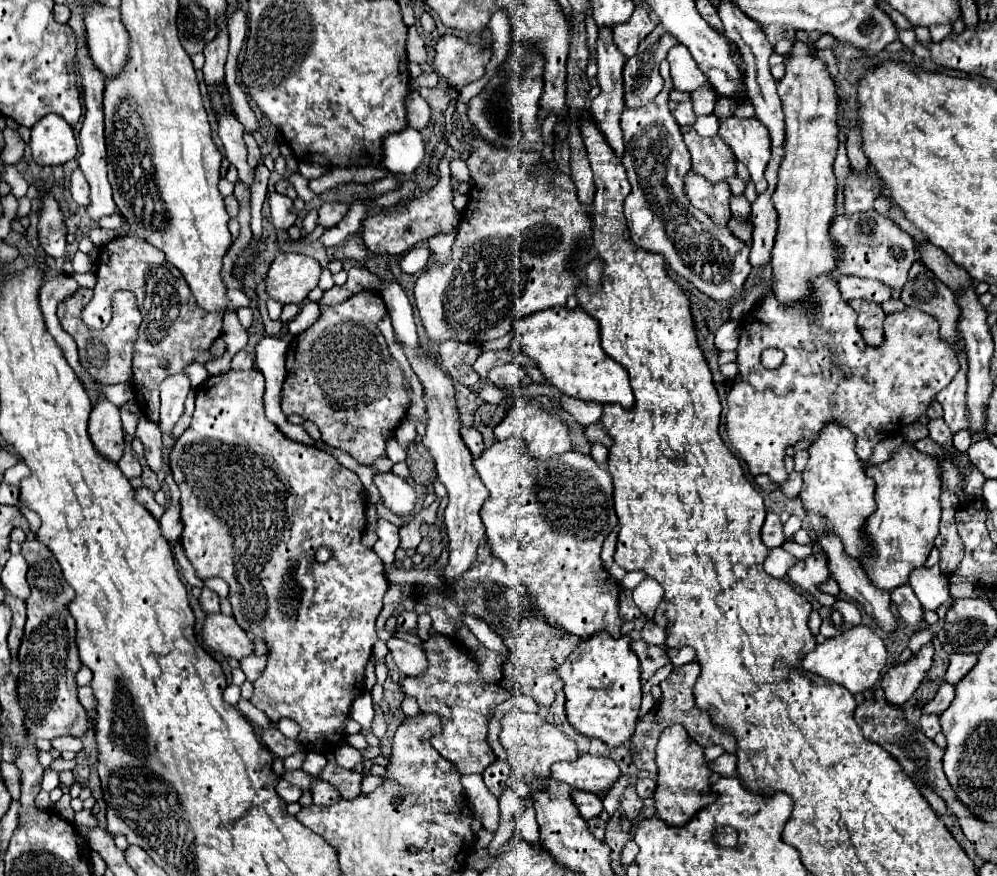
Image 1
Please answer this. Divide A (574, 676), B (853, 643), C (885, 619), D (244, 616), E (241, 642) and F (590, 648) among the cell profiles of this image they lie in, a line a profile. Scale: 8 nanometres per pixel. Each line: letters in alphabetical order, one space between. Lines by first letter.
A F
B
C
D
E

